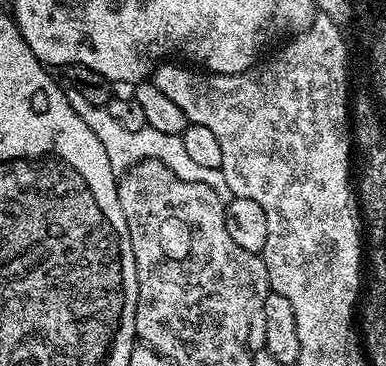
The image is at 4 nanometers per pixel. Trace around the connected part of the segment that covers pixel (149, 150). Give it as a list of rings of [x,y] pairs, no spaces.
[[[70,88],[67,96],[71,107],[79,115],[79,119],[83,119],[83,123],[87,123],[87,127],[91,127],[91,131],[95,131],[95,136],[99,138],[99,143],[103,143],[103,151],[107,151],[107,159],[111,159],[111,167],[114,173],[120,175],[140,161],[158,161],[173,171],[179,179],[201,181],[207,187],[211,187],[215,191],[215,195],[219,195],[221,201],[228,203],[233,200],[233,192],[231,187],[227,187],[227,179],[223,175],[221,168],[202,167],[199,163],[194,163],[187,156],[186,149],[183,148],[181,136],[167,135],[164,131],[155,131],[148,127],[139,131],[127,131],[115,119],[111,119],[111,115],[108,114],[105,107],[93,106],[83,99],[79,89]]]

